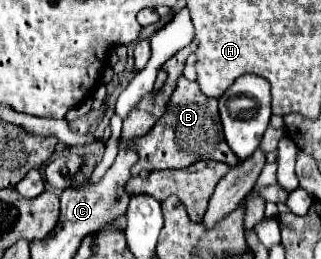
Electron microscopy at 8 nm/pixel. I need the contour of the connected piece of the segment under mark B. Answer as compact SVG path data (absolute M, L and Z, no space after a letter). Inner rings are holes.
M186 77L178 79L178 87L168 103L168 111L158 119L154 129L140 139L132 139L130 145L134 153L138 153L138 163L132 167L132 177L138 177L142 171L182 169L200 159L224 161L230 167L240 163L240 159L232 155L232 149L222 135L222 125L218 119L218 99L206 97L200 91L200 85L196 81L188 81Z

